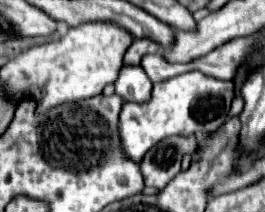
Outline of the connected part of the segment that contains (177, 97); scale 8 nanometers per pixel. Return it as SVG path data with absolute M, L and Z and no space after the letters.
M186 72L164 84L154 84L152 100L148 104L124 104L118 122L120 146L124 154L140 164L146 152L158 144L162 138L174 134L194 134L194 132L216 132L230 110L230 102L234 98L234 84L204 76L202 72Z

